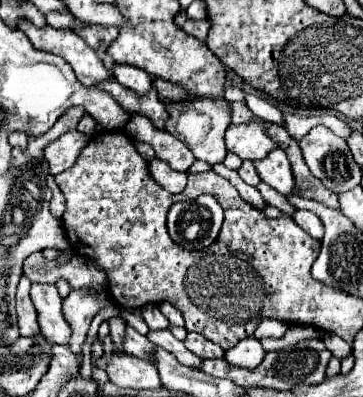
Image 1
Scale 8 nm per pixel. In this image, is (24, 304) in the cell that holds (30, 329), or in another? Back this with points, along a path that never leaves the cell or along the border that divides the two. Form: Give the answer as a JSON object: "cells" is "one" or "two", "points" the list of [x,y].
{"cells":"one","points":[[26,318]]}

